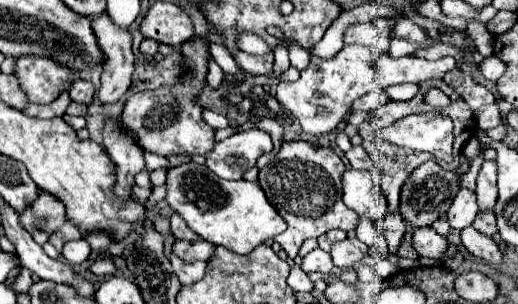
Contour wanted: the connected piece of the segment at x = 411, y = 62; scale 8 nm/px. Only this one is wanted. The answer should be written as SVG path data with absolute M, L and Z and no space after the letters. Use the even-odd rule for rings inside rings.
M346 44L338 54L332 58L318 58L312 56L310 64L302 70L300 80L296 82L280 82L278 84L278 102L280 106L294 116L302 132L306 134L324 134L330 130L336 130L342 118L346 116L350 104L378 88L386 88L390 84L404 84L404 82L422 82L428 78L442 78L448 70L456 66L456 60L452 56L440 58L436 62L428 62L416 56L402 56L402 58L392 58L388 52L382 54L372 54L368 46L362 44ZM318 106L326 106L326 114L318 114Z

